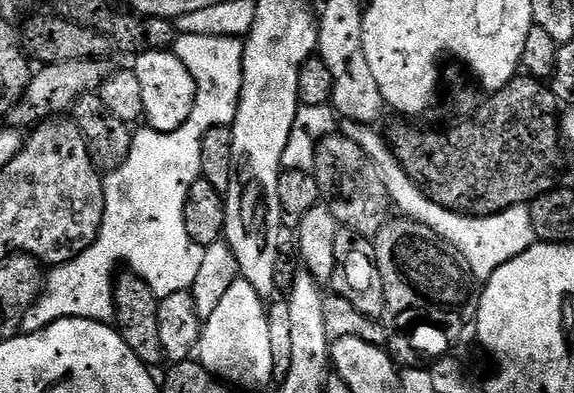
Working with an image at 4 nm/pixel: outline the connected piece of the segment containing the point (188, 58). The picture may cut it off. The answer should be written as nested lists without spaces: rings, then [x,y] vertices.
[[[180,34],[176,39],[174,53],[190,70],[190,75],[197,84],[196,103],[190,118],[176,131],[160,132],[143,128],[144,130],[137,129],[133,133],[130,156],[126,156],[122,165],[104,178],[104,215],[102,228],[94,244],[90,244],[90,248],[86,248],[86,252],[82,252],[74,260],[51,267],[47,271],[43,294],[37,298],[36,305],[30,308],[30,312],[26,312],[26,316],[20,319],[20,330],[23,333],[33,334],[45,330],[50,324],[63,318],[85,318],[95,322],[111,323],[116,316],[116,303],[112,300],[112,291],[114,275],[117,273],[116,265],[120,261],[124,261],[128,265],[125,267],[131,273],[137,274],[159,299],[174,296],[174,292],[191,291],[194,279],[201,271],[205,247],[190,240],[190,232],[186,232],[184,201],[190,188],[200,177],[202,136],[215,126],[231,126],[236,118],[244,75],[244,42],[226,36]]]

